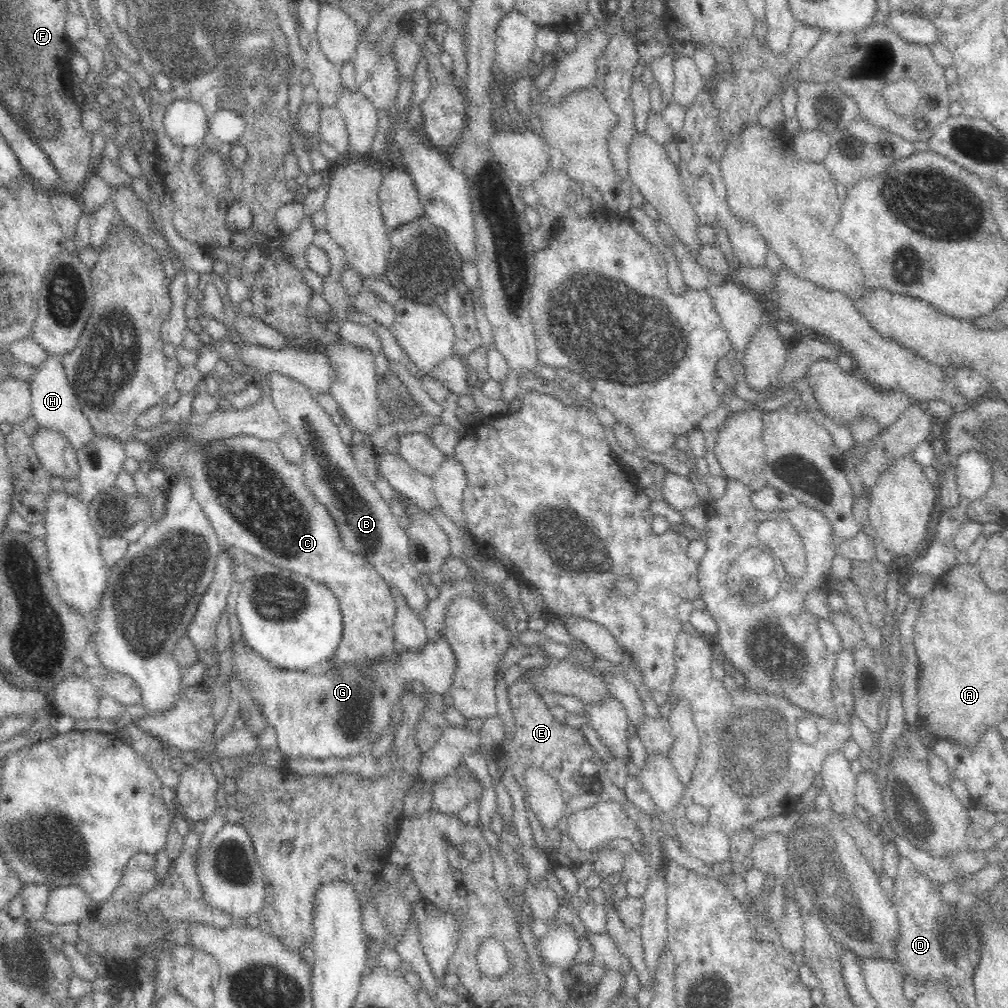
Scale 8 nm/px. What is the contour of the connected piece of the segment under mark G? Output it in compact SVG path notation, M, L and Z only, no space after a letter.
M241 635L231 642L232 677L242 686L242 697L253 702L263 714L266 727L274 727L277 731L279 750L285 758L306 758L306 760L326 761L328 758L356 758L362 752L380 742L382 736L388 734L392 726L392 718L406 692L411 692L414 684L421 683L429 691L444 694L450 690L454 676L455 658L452 649L444 638L428 642L417 651L409 651L397 646L393 655L376 659L371 663L352 663L332 667L326 674L302 674L294 670L280 670L262 658Z

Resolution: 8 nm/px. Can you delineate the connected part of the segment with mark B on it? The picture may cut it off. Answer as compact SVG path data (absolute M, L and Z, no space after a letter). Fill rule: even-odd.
M277 372L270 373L269 379L278 419L282 419L286 429L296 436L302 446L304 454L299 464L304 481L314 498L331 514L344 549L352 555L363 556L391 590L404 593L408 605L419 613L426 608L427 600L425 589L416 584L420 572L410 560L406 532L398 527L387 502L373 482L356 469L349 448L340 437L339 426L333 424L331 416L318 406L302 383Z

